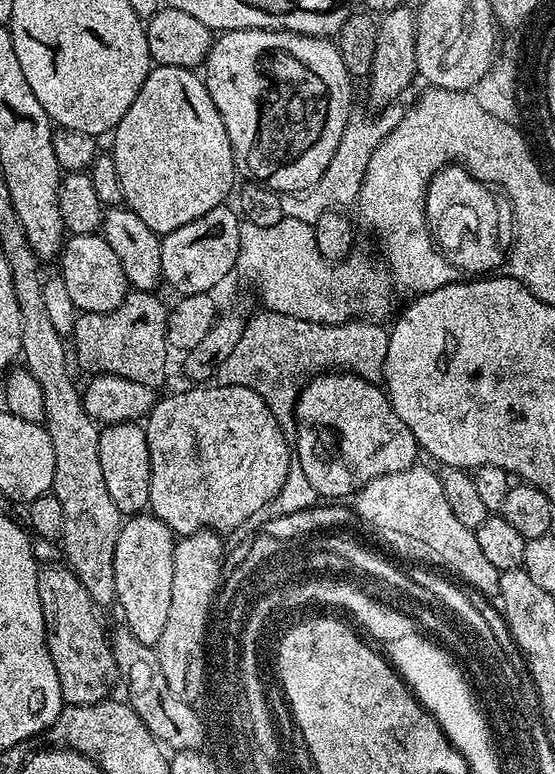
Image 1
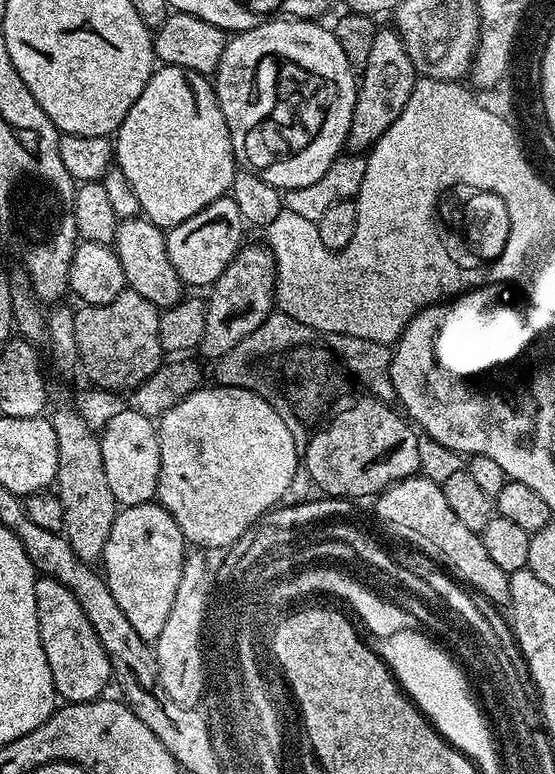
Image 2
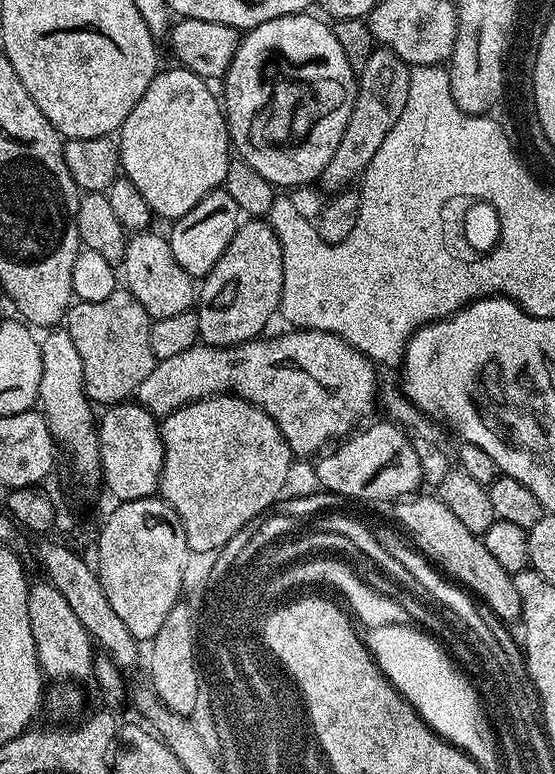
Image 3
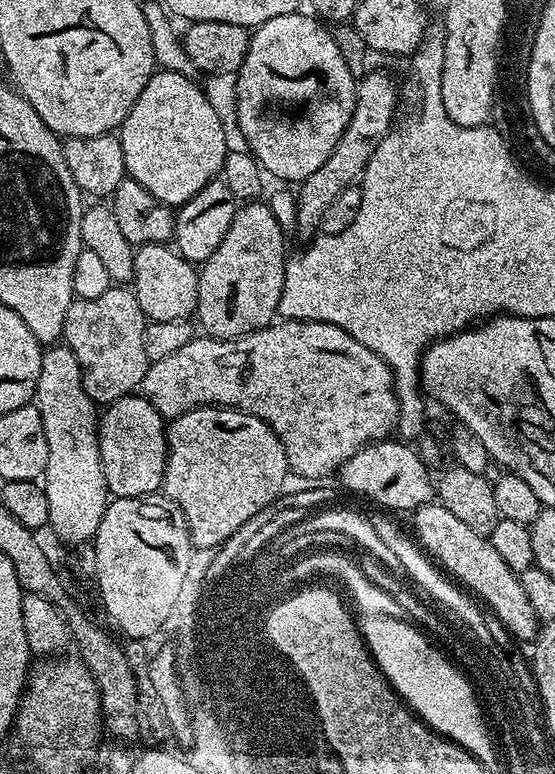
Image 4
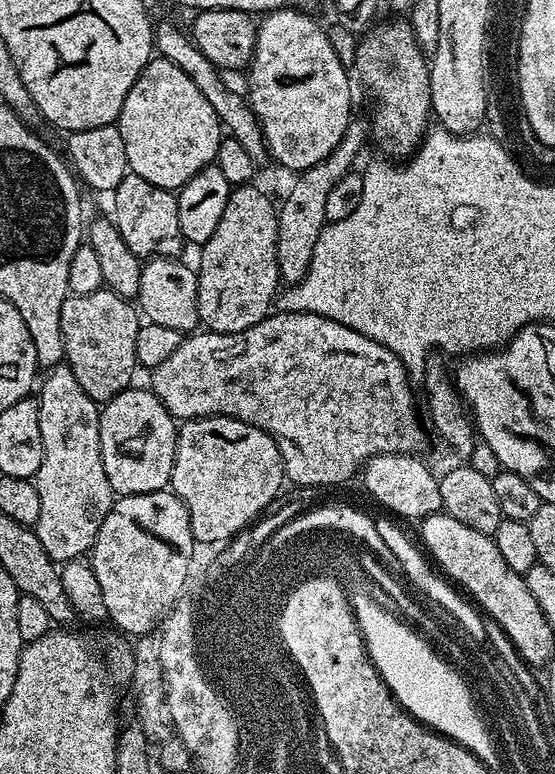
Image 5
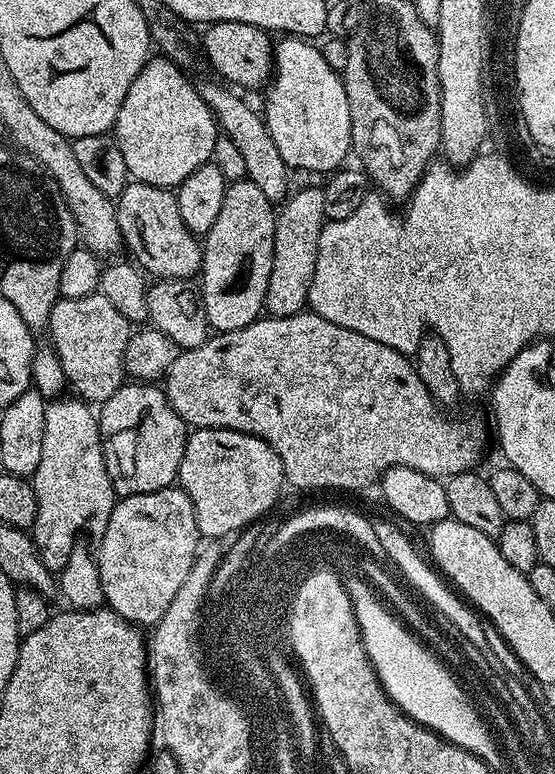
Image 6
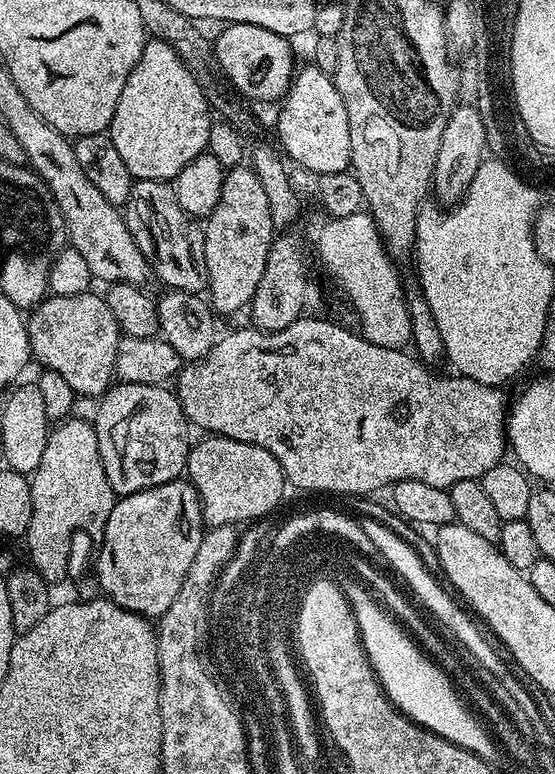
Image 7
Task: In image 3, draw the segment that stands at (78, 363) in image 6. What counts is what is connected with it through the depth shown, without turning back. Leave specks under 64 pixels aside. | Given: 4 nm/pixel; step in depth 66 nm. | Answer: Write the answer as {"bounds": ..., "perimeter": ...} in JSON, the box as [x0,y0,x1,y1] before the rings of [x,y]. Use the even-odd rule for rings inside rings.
{"bounds":[66,290,156,406],"perimeter":[[[117,290],[102,302],[73,303],[68,309],[66,327],[82,357],[84,393],[96,406],[127,401],[142,386],[146,374],[154,370],[156,355],[150,350],[152,320],[142,310],[142,302],[126,290]]]}

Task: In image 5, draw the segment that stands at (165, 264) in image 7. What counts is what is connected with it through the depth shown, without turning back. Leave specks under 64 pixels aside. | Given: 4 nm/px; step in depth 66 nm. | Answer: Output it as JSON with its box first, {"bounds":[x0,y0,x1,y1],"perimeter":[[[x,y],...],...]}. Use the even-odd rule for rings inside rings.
{"bounds":[110,174,186,258],"perimeter":[[[129,174],[122,178],[115,192],[111,193],[110,200],[116,203],[114,219],[118,234],[122,234],[122,242],[126,242],[126,246],[130,246],[136,256],[176,258],[181,255],[180,251],[186,248],[184,235],[178,226],[178,202],[169,189],[159,188],[146,182],[146,178]]]}

